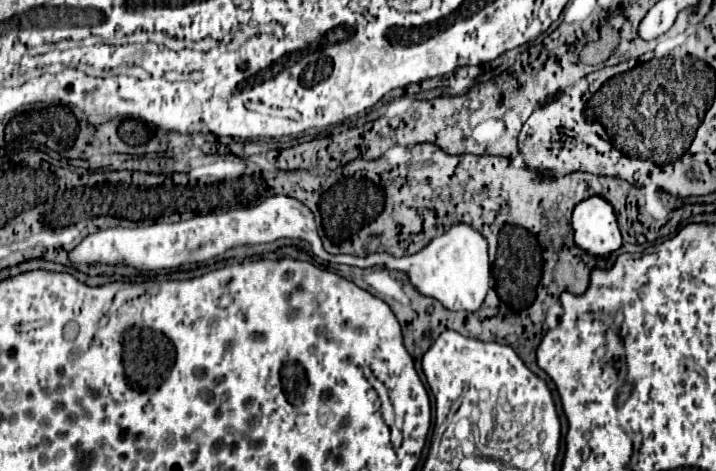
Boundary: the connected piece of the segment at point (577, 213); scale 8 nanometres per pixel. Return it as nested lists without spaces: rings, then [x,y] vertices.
[[[592,196],[592,200],[584,200],[584,204],[574,208],[572,228],[574,244],[594,258],[608,260],[610,254],[622,246],[616,214],[612,206],[598,196]]]

